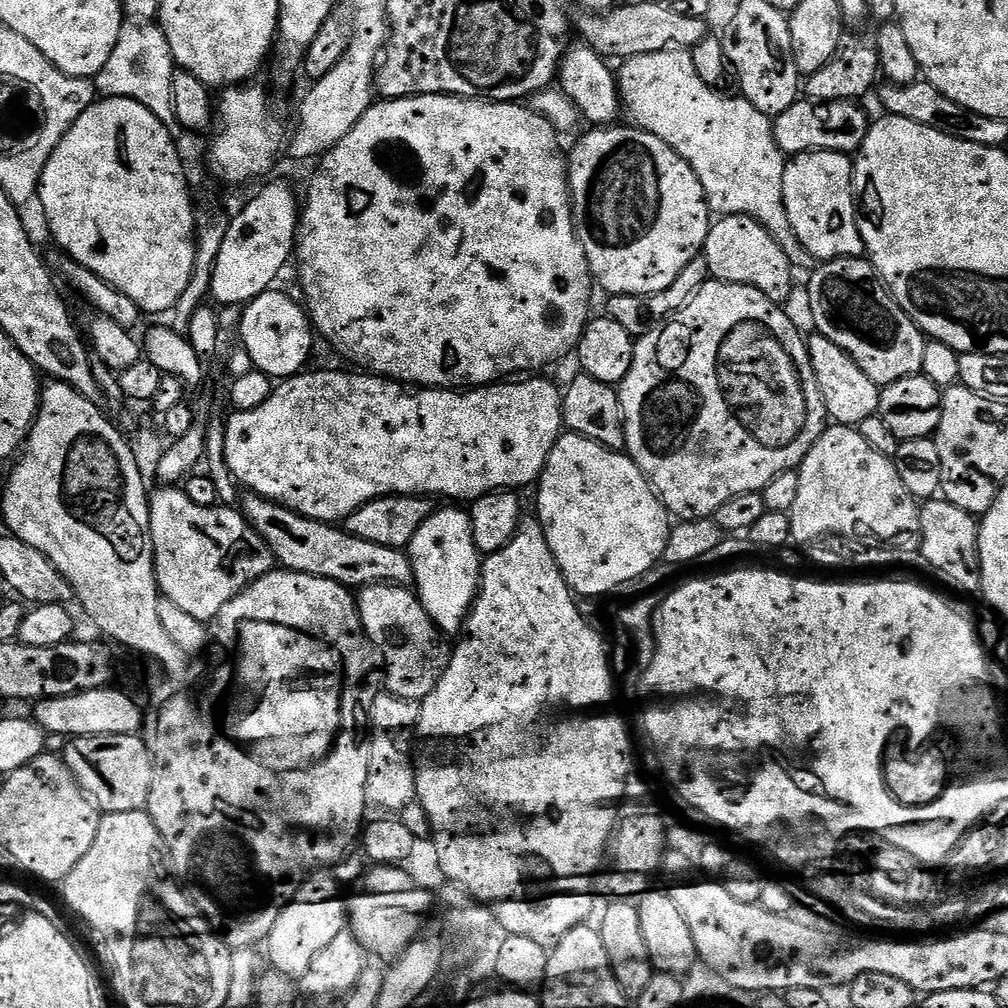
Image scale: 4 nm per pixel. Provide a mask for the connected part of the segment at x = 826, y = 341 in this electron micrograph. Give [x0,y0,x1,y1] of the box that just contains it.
[807,334,881,426]

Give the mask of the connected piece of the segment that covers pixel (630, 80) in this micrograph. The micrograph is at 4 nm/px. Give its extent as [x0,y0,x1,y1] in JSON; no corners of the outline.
[619,48,818,273]

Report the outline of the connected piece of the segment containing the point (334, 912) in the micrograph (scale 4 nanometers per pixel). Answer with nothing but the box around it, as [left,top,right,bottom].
[266,870,346,982]

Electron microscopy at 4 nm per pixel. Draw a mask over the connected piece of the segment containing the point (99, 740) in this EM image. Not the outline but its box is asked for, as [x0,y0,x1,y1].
[62,735,152,813]

